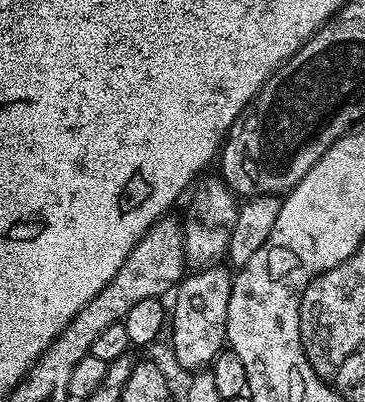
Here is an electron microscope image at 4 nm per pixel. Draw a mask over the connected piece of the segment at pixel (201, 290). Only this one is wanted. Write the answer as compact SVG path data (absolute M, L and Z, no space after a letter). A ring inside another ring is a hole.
M227 266L203 267L200 271L185 274L175 288L176 300L170 303L172 355L177 365L187 373L211 368L217 353L225 350L233 278L233 272Z

